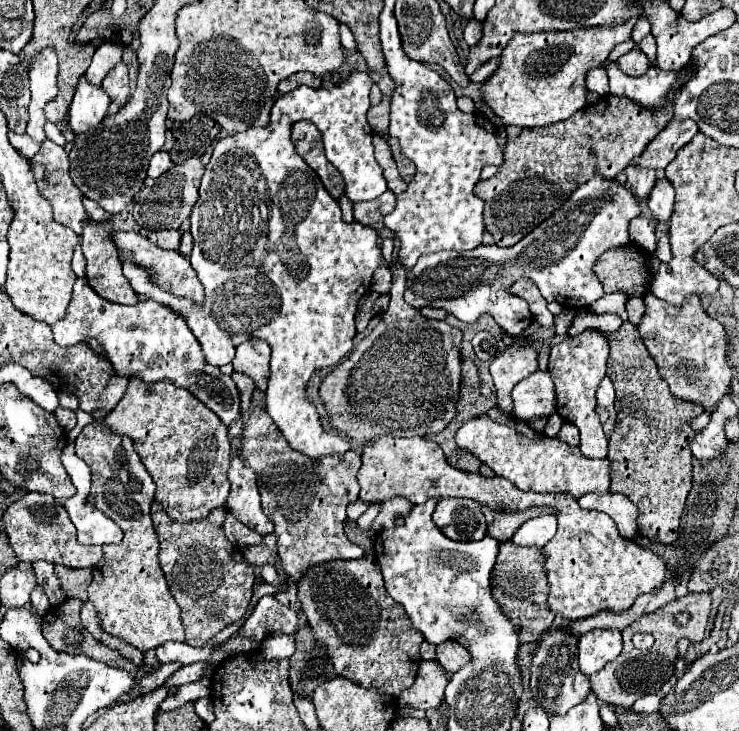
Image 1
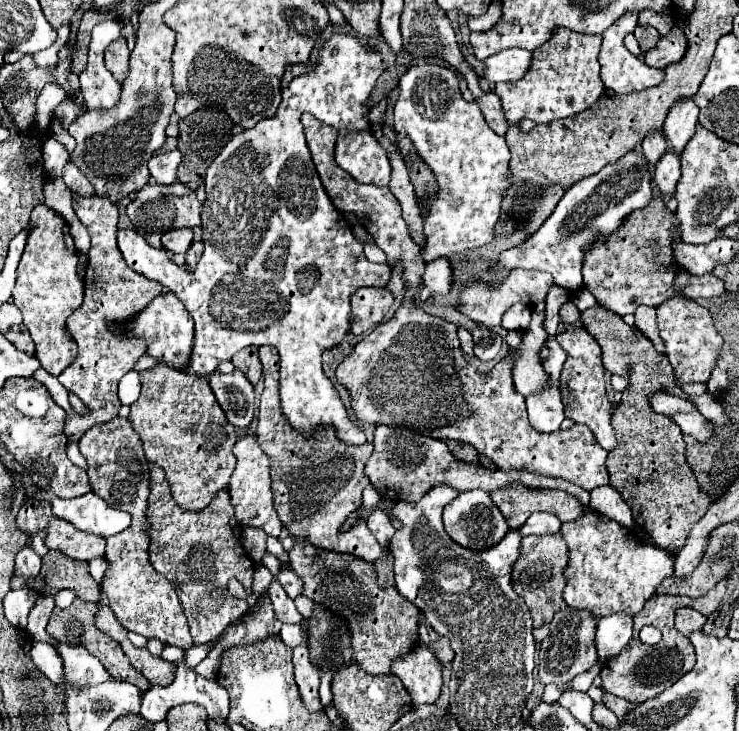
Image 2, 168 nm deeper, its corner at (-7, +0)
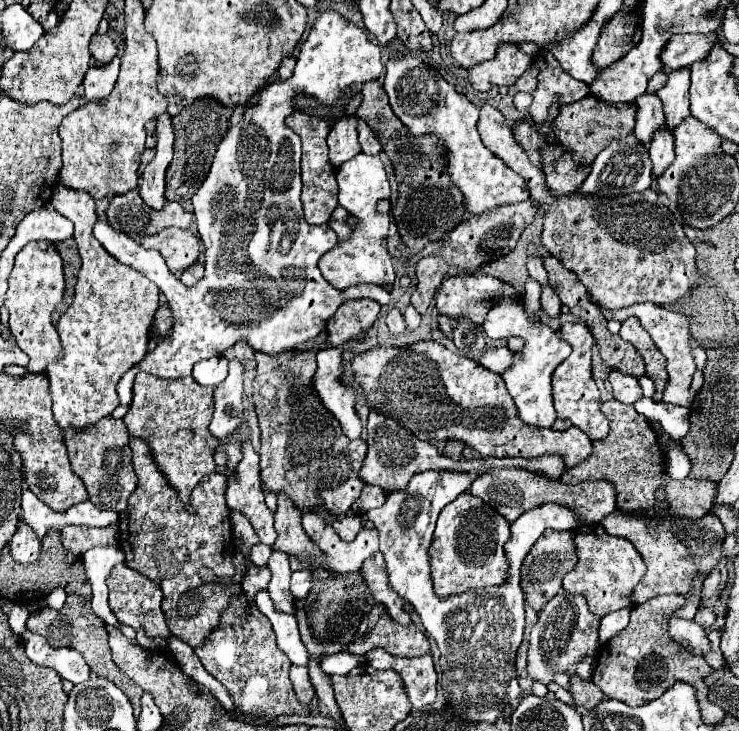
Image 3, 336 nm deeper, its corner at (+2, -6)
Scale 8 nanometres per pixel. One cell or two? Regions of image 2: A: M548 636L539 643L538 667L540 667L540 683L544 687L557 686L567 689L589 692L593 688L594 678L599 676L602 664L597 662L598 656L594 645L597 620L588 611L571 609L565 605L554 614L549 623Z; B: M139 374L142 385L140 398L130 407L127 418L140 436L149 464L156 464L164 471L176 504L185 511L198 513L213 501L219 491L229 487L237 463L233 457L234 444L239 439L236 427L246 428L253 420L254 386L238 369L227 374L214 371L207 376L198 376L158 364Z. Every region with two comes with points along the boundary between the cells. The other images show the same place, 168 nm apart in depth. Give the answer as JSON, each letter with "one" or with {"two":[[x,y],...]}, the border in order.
{"A":{"two":[[597,662],[584,673],[578,674],[571,681],[570,688]]},"B":{"two":[[205,376],[211,392],[215,396],[225,417],[235,428]]}}

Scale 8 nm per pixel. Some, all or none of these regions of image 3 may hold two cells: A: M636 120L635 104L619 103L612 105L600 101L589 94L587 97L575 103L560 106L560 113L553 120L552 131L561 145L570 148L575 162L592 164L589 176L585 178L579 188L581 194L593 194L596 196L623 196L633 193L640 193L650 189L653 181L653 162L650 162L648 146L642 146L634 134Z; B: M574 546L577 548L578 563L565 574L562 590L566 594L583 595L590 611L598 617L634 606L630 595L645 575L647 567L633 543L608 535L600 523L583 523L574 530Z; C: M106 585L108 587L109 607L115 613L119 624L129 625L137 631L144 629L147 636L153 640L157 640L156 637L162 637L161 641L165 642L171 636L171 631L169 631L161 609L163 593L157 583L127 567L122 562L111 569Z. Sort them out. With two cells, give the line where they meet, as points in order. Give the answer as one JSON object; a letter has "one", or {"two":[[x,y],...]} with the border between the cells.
{"A":{"two":[[633,132],[629,132],[623,138],[614,138],[592,163]]},"B":"one","C":"one"}

